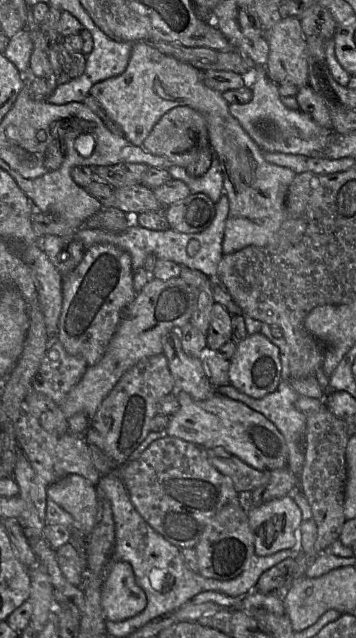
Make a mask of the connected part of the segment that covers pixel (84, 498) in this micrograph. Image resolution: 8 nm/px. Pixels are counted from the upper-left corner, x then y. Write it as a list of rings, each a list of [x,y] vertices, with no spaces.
[[[77,474],[67,475],[47,486],[47,495],[75,520],[76,534],[88,537],[97,519],[95,486]]]

